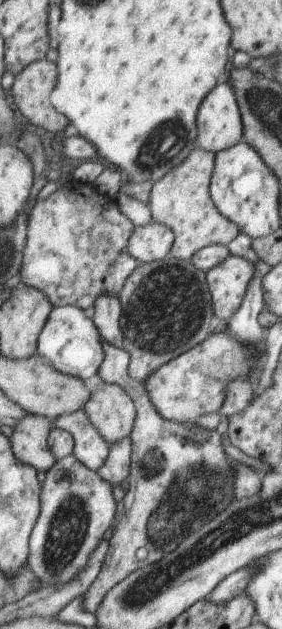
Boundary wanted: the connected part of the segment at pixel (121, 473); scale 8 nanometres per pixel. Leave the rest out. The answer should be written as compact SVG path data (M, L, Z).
M125 436L115 444L110 444L108 449L105 462L96 473L113 487L117 484L125 486L130 469L130 437Z

